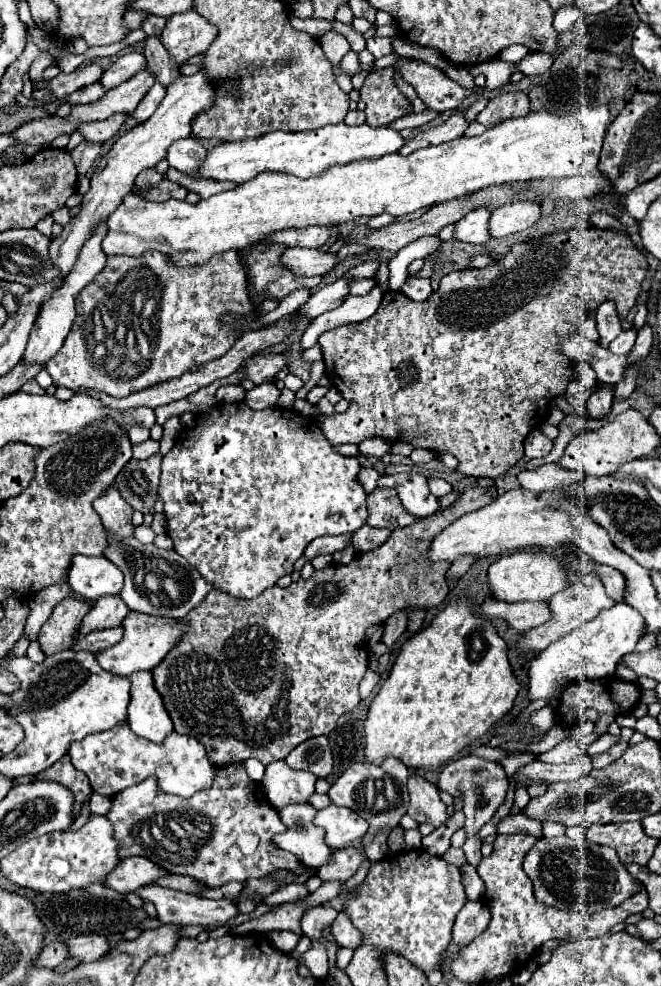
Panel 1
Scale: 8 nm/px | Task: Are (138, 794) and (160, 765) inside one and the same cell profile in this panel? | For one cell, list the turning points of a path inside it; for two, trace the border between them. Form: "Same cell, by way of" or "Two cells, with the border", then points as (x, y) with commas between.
Two cells, with the border (111, 798), (113, 795), (133, 785), (137, 785), (137, 783), (141, 783), (147, 777), (152, 776), (157, 779), (159, 789), (173, 795)

